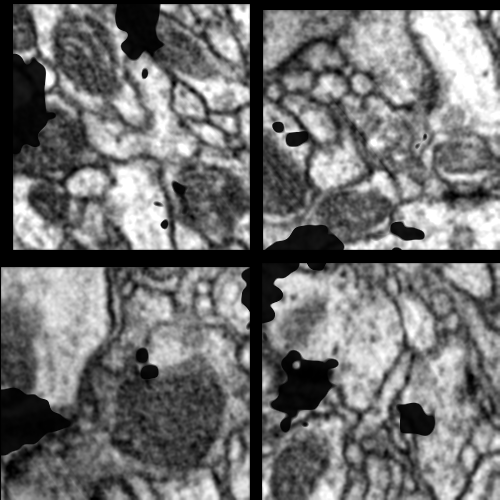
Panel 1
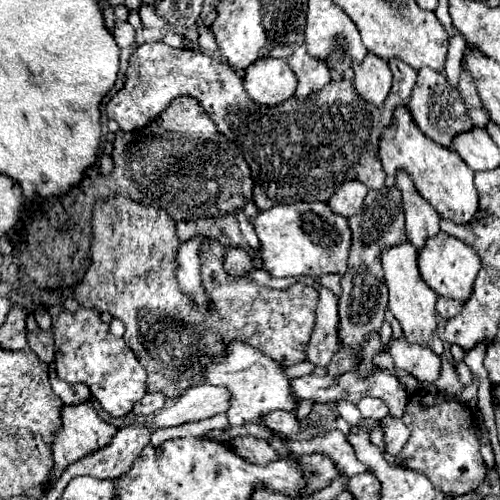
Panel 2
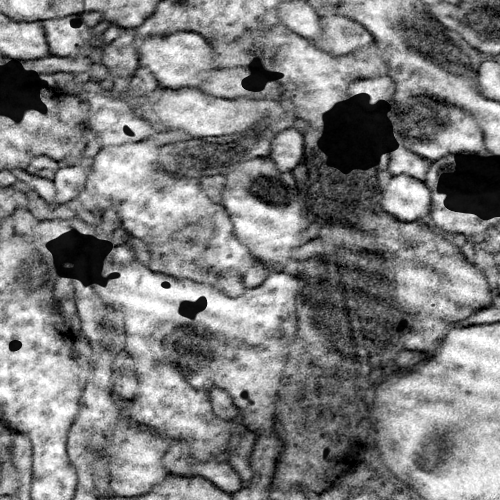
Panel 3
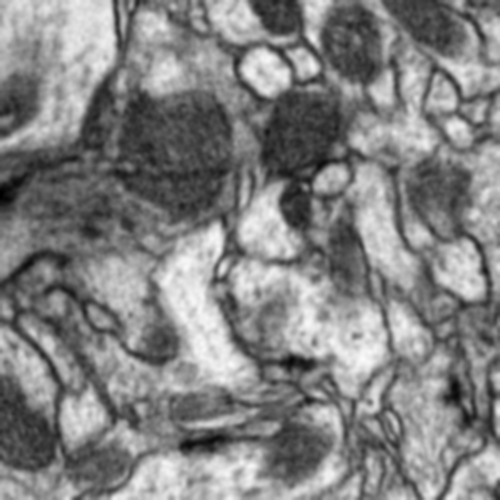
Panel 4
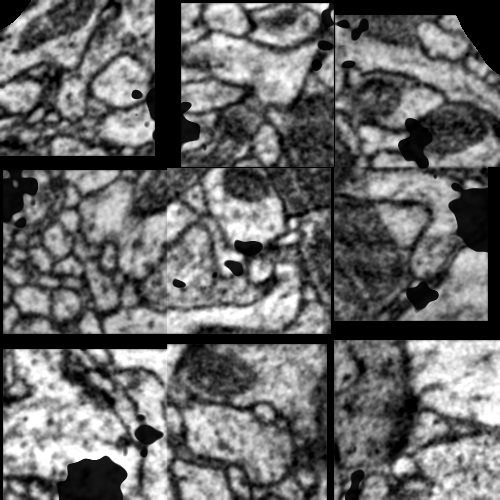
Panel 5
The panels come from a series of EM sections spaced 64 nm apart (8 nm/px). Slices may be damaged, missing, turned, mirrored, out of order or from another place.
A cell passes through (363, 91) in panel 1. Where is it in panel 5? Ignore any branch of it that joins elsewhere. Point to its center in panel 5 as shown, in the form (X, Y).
(265, 415)

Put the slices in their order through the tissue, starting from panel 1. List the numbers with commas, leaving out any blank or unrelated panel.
1, 4, 3, 5, 2

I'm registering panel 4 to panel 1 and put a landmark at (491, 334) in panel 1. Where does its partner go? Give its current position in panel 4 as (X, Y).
(481, 343)

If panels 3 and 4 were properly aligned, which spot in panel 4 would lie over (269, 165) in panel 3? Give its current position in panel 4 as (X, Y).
(320, 201)

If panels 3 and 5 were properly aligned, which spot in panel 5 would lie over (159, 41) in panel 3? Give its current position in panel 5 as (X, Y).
(98, 72)

